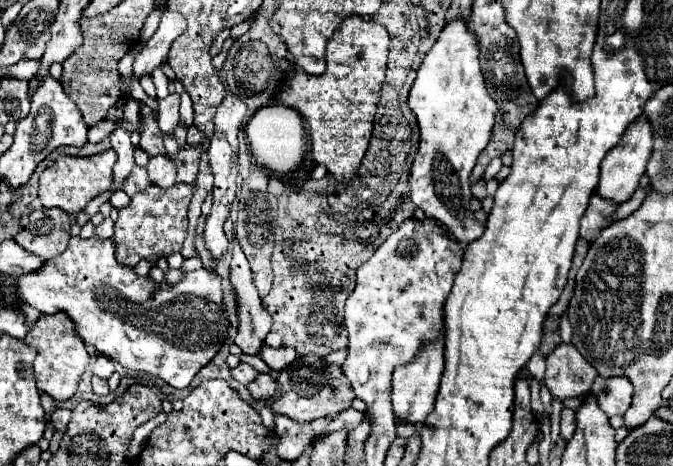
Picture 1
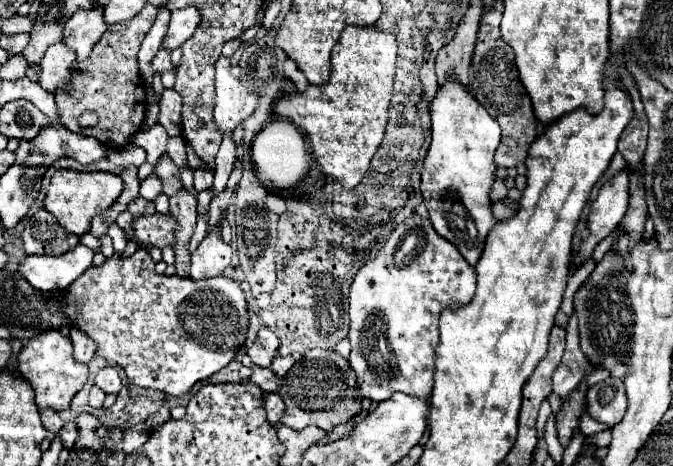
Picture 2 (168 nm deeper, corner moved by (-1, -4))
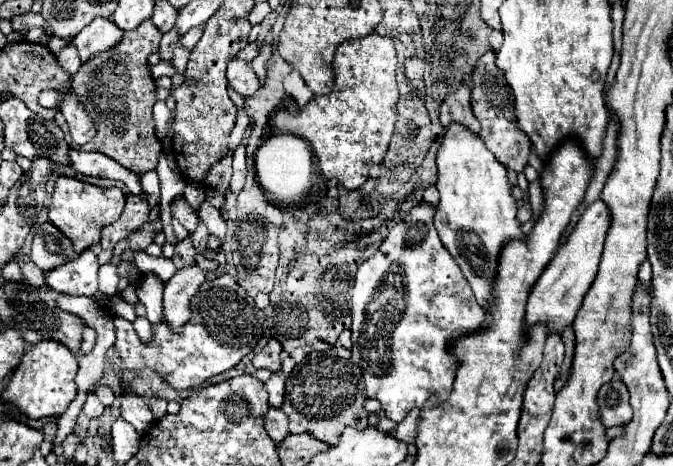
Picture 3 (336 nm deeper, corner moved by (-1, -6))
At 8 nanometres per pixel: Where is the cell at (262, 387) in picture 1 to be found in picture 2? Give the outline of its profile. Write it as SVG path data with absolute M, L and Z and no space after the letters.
M266 392L264 394L264 410L266 410L266 418L272 426L276 426L282 418L282 412L284 412L284 402L278 394L270 394Z

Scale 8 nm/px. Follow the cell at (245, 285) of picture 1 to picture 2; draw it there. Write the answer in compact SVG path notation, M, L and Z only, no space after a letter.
M262 328L258 332L258 338L256 338L254 346L248 350L248 356L252 358L252 362L256 366L270 366L272 358L278 354L278 346L280 346L278 336L272 334L272 330Z

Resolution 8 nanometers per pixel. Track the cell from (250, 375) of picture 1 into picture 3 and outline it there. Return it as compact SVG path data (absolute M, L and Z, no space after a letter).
M274 372L274 374L268 378L268 382L264 382L264 386L266 386L266 390L268 390L270 406L280 408L280 406L282 406L282 398L284 398L284 378Z

